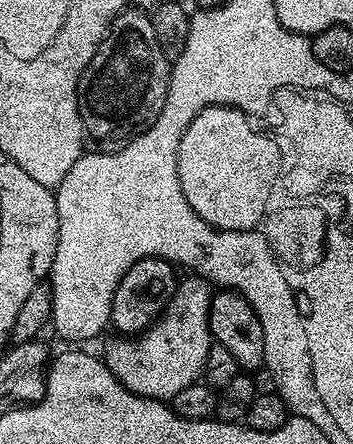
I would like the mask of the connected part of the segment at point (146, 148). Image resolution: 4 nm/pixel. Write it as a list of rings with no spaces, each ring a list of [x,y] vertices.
[[[157,120],[147,131],[140,132],[129,143],[123,143],[117,149],[107,150],[110,151],[107,155],[83,153],[76,161],[76,165],[72,165],[72,169],[68,169],[68,177],[64,177],[64,181],[60,181],[54,196],[58,206],[58,216],[60,217],[60,233],[56,241],[56,257],[52,261],[48,276],[48,286],[52,293],[52,313],[50,314],[52,331],[54,327],[55,333],[60,338],[94,339],[105,327],[109,328],[111,326],[112,297],[116,293],[124,273],[128,273],[128,269],[132,269],[132,265],[136,261],[141,259],[166,259],[175,265],[183,263],[187,267],[185,269],[187,272],[203,277],[211,274],[212,265],[218,259],[218,229],[206,223],[197,215],[196,211],[188,203],[187,198],[184,197],[181,185],[177,181],[172,181],[172,177],[177,173],[177,149],[180,148],[180,141],[184,137],[185,131],[183,127],[174,127],[174,123],[162,123],[160,120]]]

